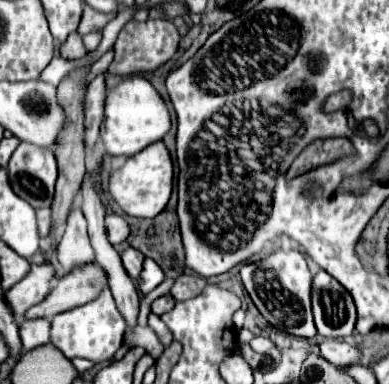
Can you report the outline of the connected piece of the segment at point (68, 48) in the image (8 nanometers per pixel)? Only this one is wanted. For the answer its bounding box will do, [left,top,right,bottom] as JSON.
[60,32,86,60]

